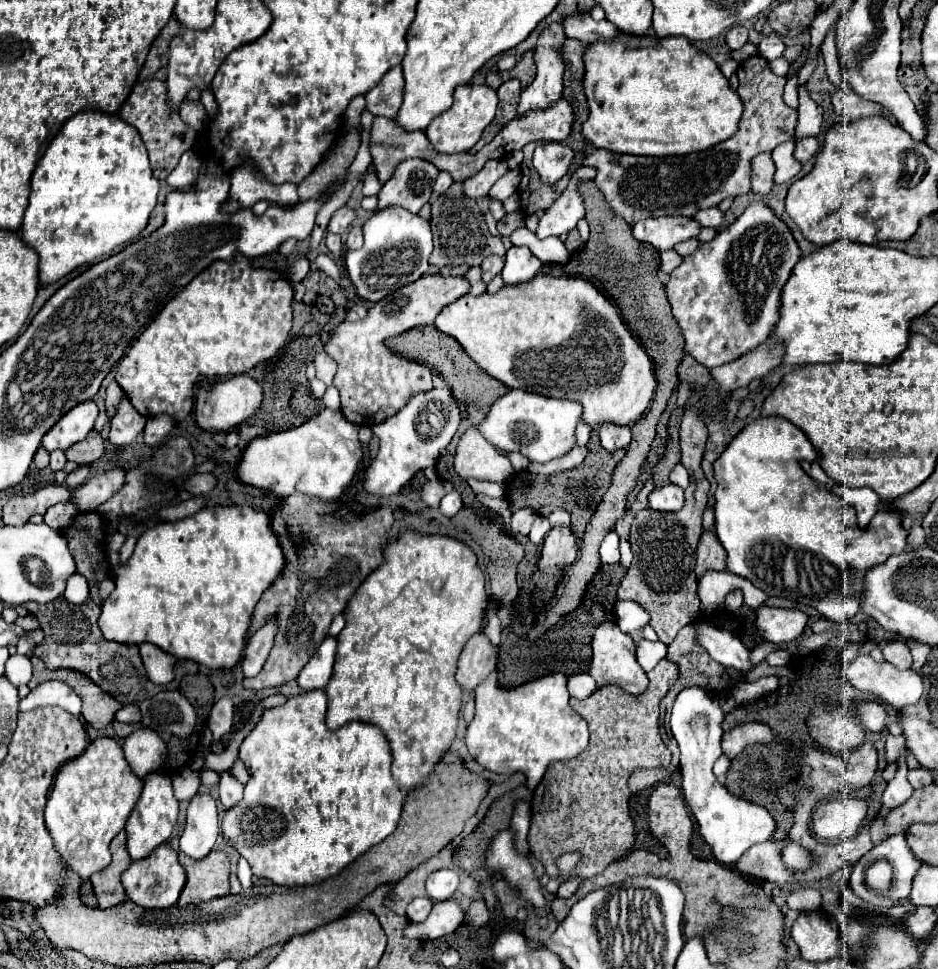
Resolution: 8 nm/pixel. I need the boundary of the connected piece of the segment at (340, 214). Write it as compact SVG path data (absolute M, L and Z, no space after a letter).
M343 206L343 208L339 208L339 210L333 214L333 218L329 220L327 230L333 232L333 234L345 234L345 232L349 230L349 226L353 224L353 220L355 220L355 212L353 212L351 208Z

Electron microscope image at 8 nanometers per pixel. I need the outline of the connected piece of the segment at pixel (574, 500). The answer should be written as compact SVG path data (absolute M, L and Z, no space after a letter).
M593 430L591 432L591 438L587 442L587 456L585 460L571 468L571 470L565 470L565 472L557 472L557 474L551 474L551 476L529 476L527 472L519 472L509 484L509 492L507 492L507 500L509 500L509 506L511 510L517 510L517 508L535 508L541 516L549 516L553 510L557 508L563 508L571 514L571 530L577 538L583 536L585 532L585 526L597 506L597 502L603 498L605 490L609 488L609 482L611 482L611 470L617 466L617 462L623 458L625 450L617 450L617 452L607 452L601 444L599 444L599 432Z

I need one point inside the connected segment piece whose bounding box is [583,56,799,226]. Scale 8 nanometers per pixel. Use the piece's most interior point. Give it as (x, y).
(635, 187)

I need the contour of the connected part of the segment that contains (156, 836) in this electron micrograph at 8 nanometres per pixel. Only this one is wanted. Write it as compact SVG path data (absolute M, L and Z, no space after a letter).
M147 774L143 778L143 792L139 802L135 804L127 824L125 824L125 832L127 832L127 850L131 854L133 860L145 858L151 850L155 850L159 844L163 844L177 820L177 812L179 812L179 802L173 796L173 786L171 786L171 778L165 774Z

